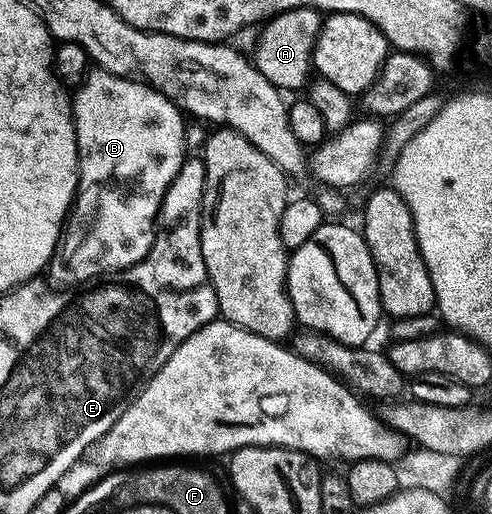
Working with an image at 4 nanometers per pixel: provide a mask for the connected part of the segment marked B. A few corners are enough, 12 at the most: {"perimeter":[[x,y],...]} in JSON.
{"perimeter":[[94,68],[72,94],[78,193],[53,281],[152,248],[183,111]]}

